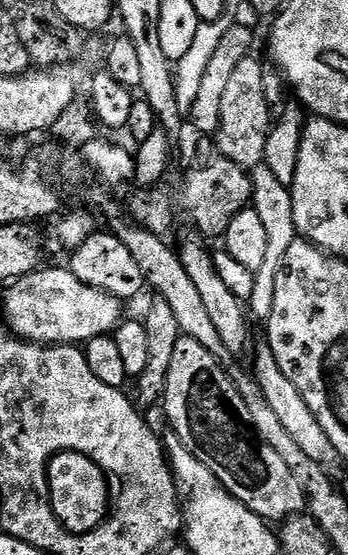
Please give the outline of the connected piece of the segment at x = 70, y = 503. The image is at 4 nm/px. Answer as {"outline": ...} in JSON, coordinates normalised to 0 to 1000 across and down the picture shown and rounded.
{"outline":[[[172,814],[144,827],[132,847],[144,910],[161,933],[198,959],[241,962],[284,951],[319,914],[310,859],[293,843],[227,814]]]}

